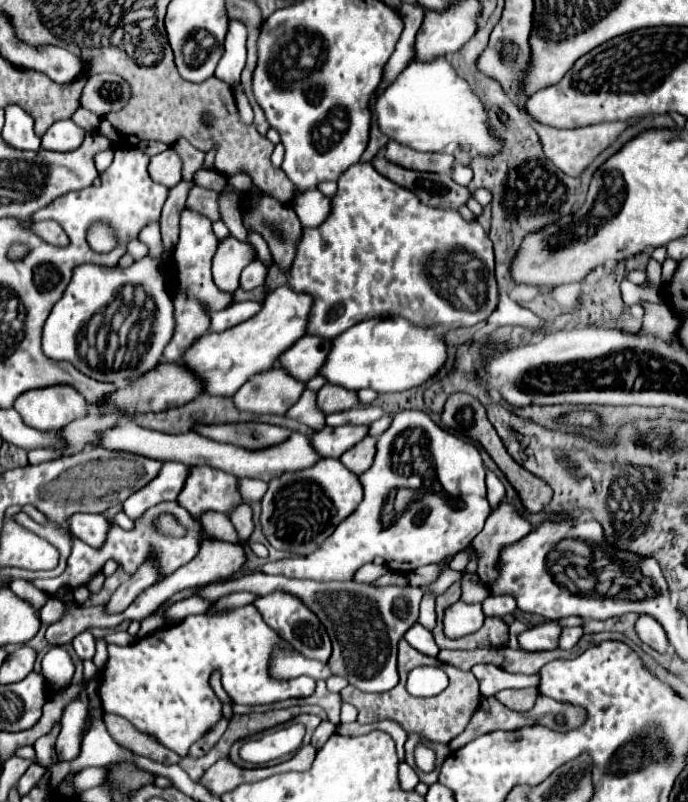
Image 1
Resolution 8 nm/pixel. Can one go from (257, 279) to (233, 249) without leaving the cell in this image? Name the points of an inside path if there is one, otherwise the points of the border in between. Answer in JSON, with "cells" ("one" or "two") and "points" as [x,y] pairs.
{"cells":"two","points":[[240,287],[240,276],[242,270],[247,265],[249,265],[249,263],[256,261],[257,258]]}

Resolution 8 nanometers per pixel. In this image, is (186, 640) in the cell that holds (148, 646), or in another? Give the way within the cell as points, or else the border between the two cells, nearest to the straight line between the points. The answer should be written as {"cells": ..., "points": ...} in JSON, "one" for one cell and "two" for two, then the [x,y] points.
{"cells":"one","points":[[147,648],[170,655],[176,645]]}

